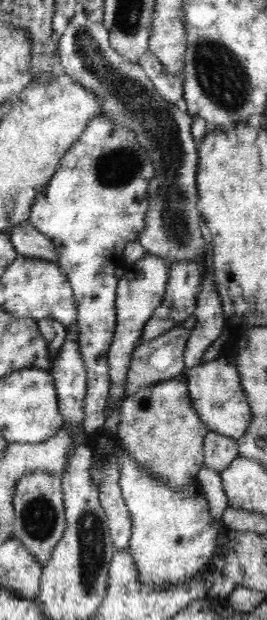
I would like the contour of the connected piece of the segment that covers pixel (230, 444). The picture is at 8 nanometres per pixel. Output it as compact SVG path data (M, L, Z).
M208 432L203 443L203 464L220 473L239 457L238 442L235 439Z

